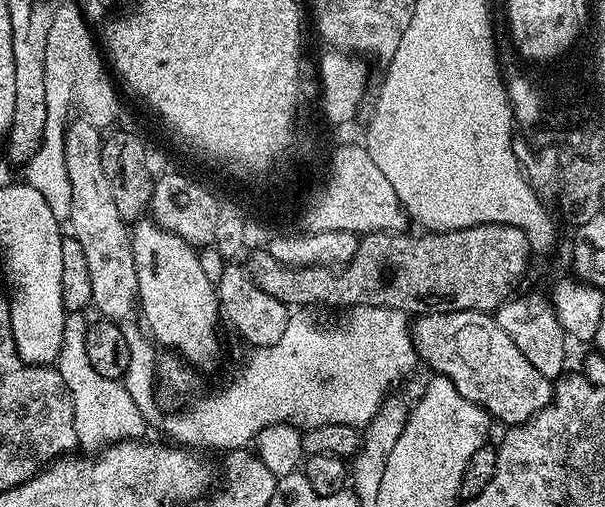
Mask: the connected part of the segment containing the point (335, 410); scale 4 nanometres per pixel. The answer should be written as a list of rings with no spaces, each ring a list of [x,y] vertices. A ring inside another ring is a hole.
[[[357,305],[352,308],[351,317],[348,319],[343,329],[336,329],[335,326],[329,325],[324,329],[317,321],[312,321],[308,317],[308,312],[293,311],[290,312],[287,319],[287,327],[283,331],[283,339],[279,339],[279,343],[274,345],[263,345],[252,350],[253,353],[249,357],[249,362],[241,369],[241,374],[234,379],[233,385],[229,385],[225,389],[225,393],[221,393],[218,397],[209,397],[206,401],[197,401],[190,409],[185,409],[182,413],[169,413],[161,421],[161,429],[166,433],[170,442],[176,443],[181,447],[188,447],[194,451],[209,451],[205,449],[223,449],[222,451],[244,450],[249,444],[248,441],[252,437],[257,437],[257,448],[255,454],[271,471],[276,478],[285,476],[288,473],[296,473],[302,468],[305,452],[303,451],[303,443],[301,442],[302,430],[296,429],[293,425],[301,425],[300,427],[312,427],[315,425],[342,425],[346,429],[358,427],[363,429],[373,421],[373,417],[381,409],[381,404],[388,398],[389,390],[395,383],[405,378],[415,367],[419,365],[417,349],[413,345],[412,322],[410,316],[402,309],[375,307],[374,305]]]

